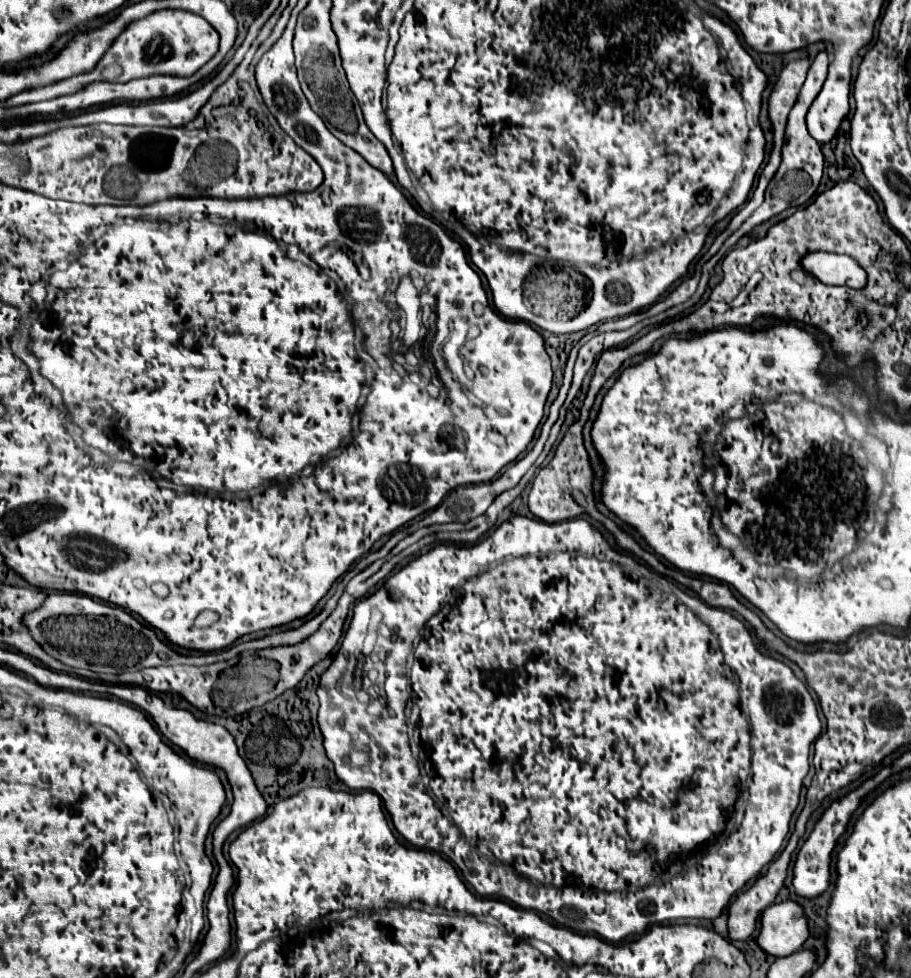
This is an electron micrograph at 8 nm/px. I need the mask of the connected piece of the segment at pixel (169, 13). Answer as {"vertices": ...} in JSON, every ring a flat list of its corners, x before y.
{"vertices":[[157,10,151,12,145,18,133,20,111,44,111,48,103,54,99,64,85,74,77,74,65,80,59,80,55,84,43,86,43,88,31,88,23,90,11,100,3,100,1,106,19,106,19,104,29,104,29,102,41,102,41,100,51,100,63,94,73,94,79,92,85,84,91,84,97,78,111,78,119,76,119,82,129,82,133,78,145,78,151,74,171,74,171,76,191,76,197,72,209,58,217,52,219,46,219,36,203,20,201,16,187,12,187,10]]}

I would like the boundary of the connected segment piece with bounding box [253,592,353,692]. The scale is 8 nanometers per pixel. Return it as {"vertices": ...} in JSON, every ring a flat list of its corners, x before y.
{"vertices":[[345,592,345,594,341,596,341,600,339,600,335,612,321,624,321,628,319,628,313,636,309,636,309,638,307,638,305,642,301,642,301,644,253,651,253,653,261,657,263,657,262,655,271,655,264,658,273,659,279,664,279,682,277,682,277,686,275,686,277,692,285,692,285,690,289,690,289,688,295,688,295,686,301,682,301,678,304,678,305,674,307,674,307,670,309,670,313,664,317,664,319,660,323,660,323,658,337,646,337,642,339,642,339,638,341,638,341,632,343,632,343,624,345,624,347,614,349,614,351,602,353,602,353,600,349,600,349,592]]}

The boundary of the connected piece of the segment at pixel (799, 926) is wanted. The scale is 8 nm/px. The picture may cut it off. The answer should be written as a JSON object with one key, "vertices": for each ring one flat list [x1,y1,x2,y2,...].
{"vertices":[[785,900,781,904,771,904,761,914,761,930,757,936,757,946,775,958,789,956,797,952,809,936,807,918,799,904]]}

